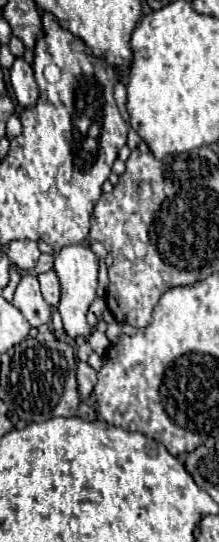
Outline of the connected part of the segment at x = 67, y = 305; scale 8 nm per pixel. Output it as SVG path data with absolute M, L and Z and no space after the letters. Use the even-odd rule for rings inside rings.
M85 240L81 244L65 246L61 252L55 254L55 272L61 280L61 304L59 312L63 318L63 328L67 336L77 338L77 336L89 336L89 324L85 320L89 304L95 300L95 290L97 290L97 274L99 274L99 256L91 250L91 240Z

